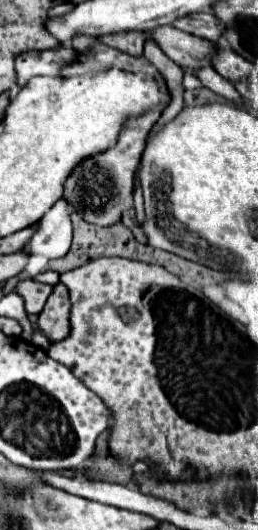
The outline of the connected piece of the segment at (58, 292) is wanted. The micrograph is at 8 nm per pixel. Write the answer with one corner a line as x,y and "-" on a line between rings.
57,283
53,287
51,297
39,313
37,327
49,337
51,343
57,343
69,335
69,293
65,285

